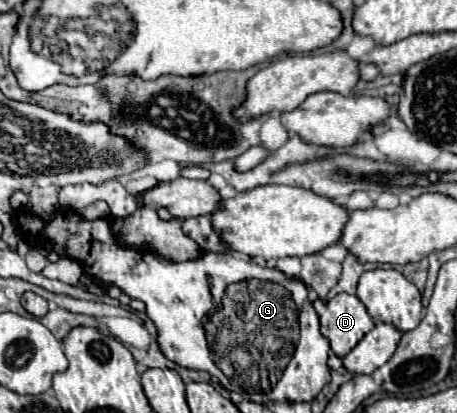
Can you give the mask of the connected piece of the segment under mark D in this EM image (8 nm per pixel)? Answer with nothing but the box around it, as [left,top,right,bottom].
[321,293,375,357]

